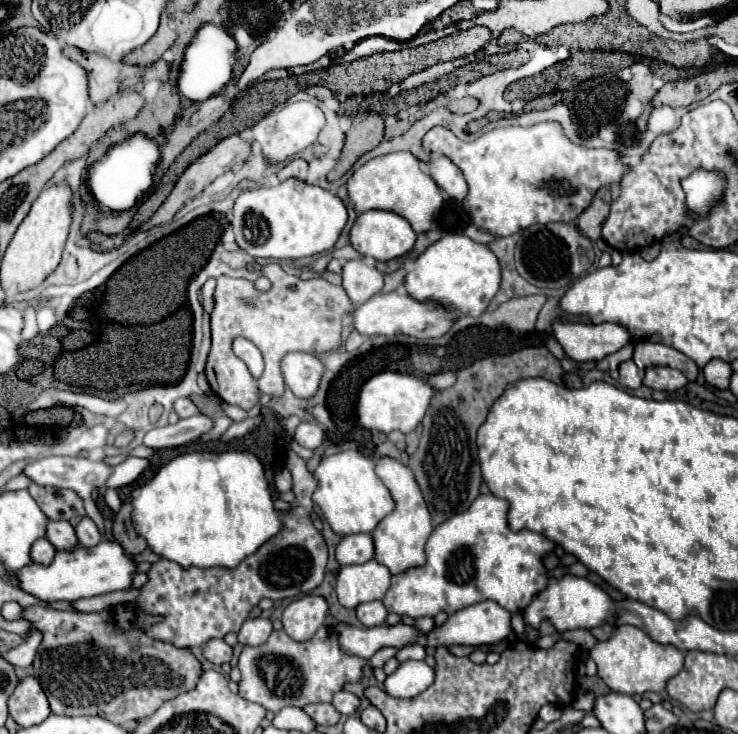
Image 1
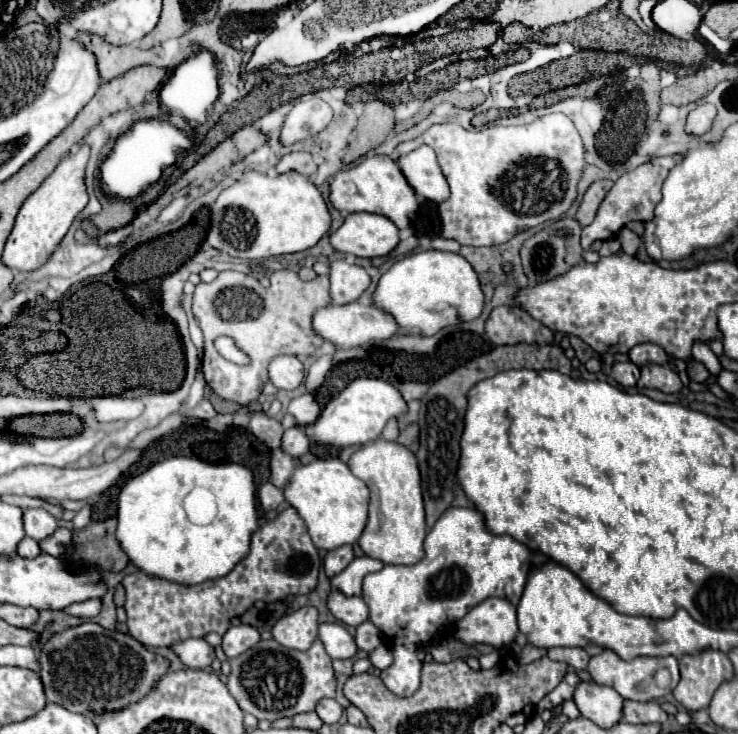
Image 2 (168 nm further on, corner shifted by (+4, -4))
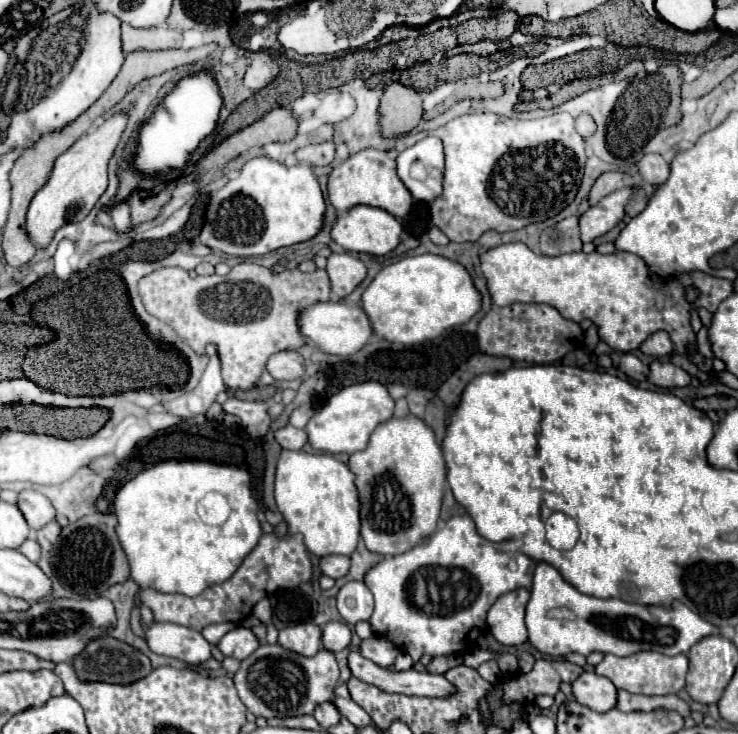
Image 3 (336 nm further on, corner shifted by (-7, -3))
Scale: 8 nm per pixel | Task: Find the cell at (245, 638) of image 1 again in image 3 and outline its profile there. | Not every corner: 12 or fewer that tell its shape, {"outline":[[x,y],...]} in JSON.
{"outline":[[233,628],[217,642],[223,656],[245,660],[261,642],[249,628]]}

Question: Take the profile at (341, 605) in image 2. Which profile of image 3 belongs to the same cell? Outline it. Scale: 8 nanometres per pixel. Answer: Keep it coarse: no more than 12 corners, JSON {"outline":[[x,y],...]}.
{"outline":[[347,582],[337,610],[347,624],[369,620],[373,596],[363,582]]}

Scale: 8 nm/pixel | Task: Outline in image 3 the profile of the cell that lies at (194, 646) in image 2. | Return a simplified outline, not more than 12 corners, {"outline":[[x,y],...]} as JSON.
{"outline":[[153,622],[143,630],[151,652],[201,664],[211,658],[197,630]]}

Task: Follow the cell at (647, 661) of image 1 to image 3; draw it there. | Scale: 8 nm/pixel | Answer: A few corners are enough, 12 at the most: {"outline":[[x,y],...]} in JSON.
{"outline":[[605,654],[595,666],[615,688],[645,696],[685,688],[687,656]]}

